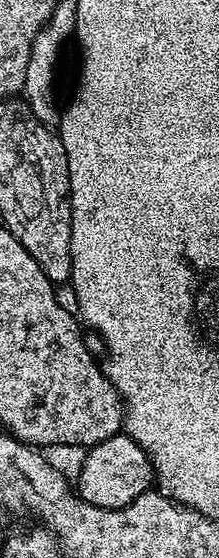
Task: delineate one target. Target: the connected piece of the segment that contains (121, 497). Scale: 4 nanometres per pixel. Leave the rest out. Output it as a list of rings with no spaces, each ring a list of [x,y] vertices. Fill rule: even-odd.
[[[119,434],[96,444],[85,453],[76,479],[76,491],[97,508],[123,508],[140,494],[151,491],[155,483],[154,463],[130,436]]]

